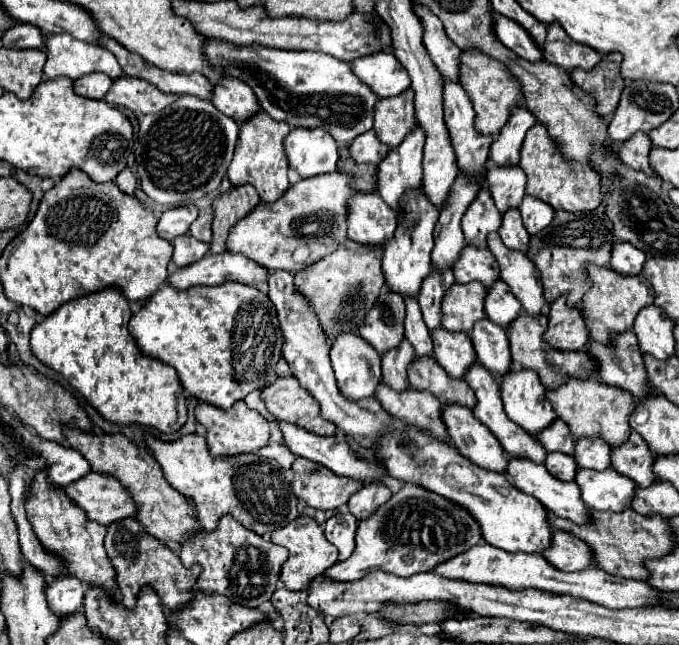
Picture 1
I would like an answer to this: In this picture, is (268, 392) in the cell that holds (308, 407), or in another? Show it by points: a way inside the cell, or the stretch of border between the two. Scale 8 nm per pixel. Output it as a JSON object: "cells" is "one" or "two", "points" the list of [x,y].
{"cells":"one","points":[[286,404]]}

